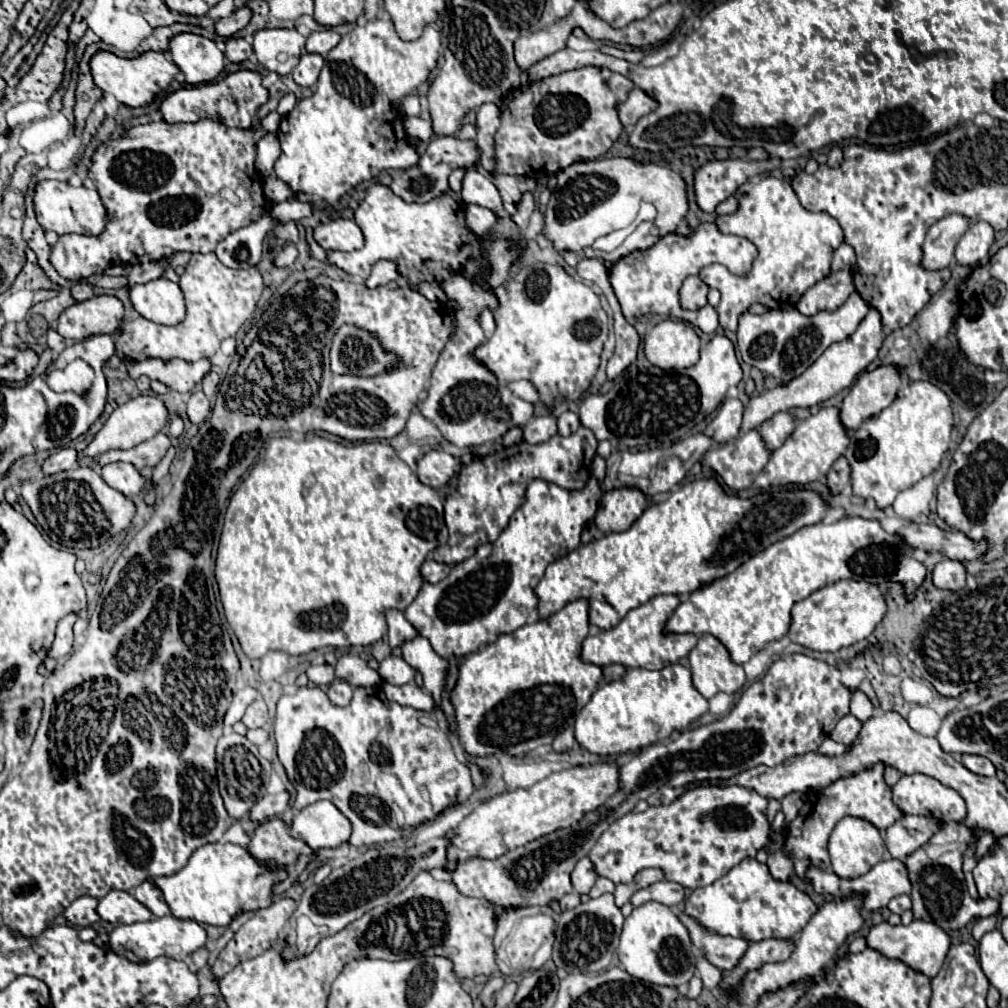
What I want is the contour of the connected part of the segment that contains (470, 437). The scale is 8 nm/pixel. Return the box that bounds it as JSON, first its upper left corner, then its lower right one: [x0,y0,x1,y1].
[421,274,533,450]

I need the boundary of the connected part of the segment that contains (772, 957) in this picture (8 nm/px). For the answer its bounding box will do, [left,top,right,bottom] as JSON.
[719,938,795,990]

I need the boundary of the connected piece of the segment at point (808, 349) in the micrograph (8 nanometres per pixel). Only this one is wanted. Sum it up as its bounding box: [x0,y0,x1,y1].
[737,292,869,380]

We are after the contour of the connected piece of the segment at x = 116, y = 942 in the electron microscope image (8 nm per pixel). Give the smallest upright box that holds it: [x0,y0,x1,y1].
[109,916,207,960]

